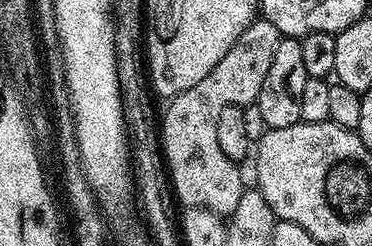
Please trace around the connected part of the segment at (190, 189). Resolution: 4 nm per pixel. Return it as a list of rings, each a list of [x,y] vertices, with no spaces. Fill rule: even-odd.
[[[263,17],[253,19],[242,37],[230,45],[226,57],[222,57],[222,61],[198,81],[198,85],[190,85],[186,93],[178,93],[167,100],[164,120],[160,119],[158,123],[158,143],[171,190],[184,207],[210,209],[221,217],[230,217],[234,209],[238,209],[246,183],[240,176],[241,164],[226,157],[218,145],[218,113],[227,107],[245,108],[255,104],[281,38],[280,31],[274,29],[270,21]]]

